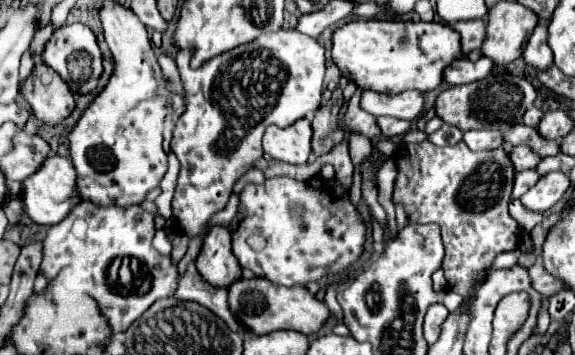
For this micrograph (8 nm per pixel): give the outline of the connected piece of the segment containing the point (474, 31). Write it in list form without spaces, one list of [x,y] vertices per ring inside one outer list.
[[[474,19],[474,21],[458,21],[454,29],[462,35],[462,51],[468,55],[472,49],[480,49],[482,41],[486,39],[486,21]]]

